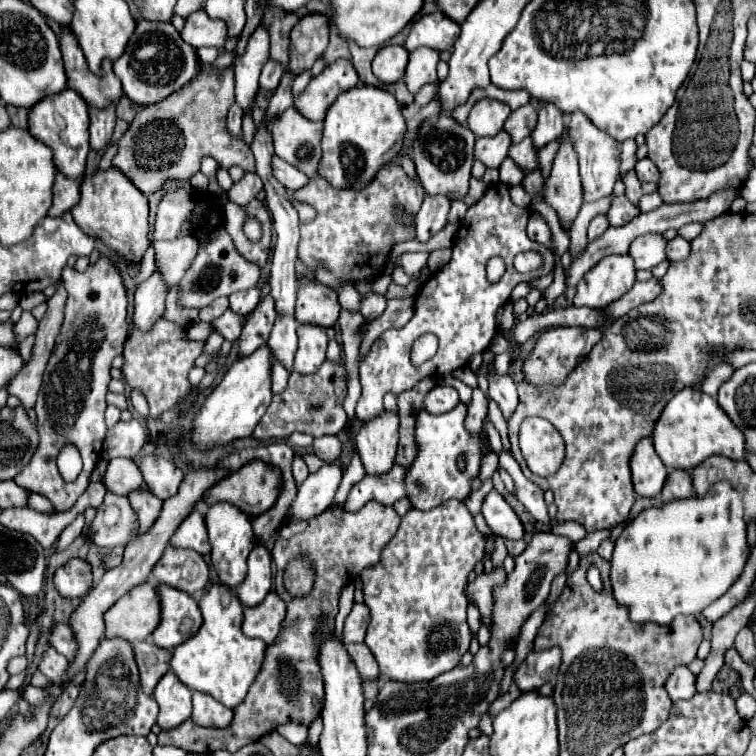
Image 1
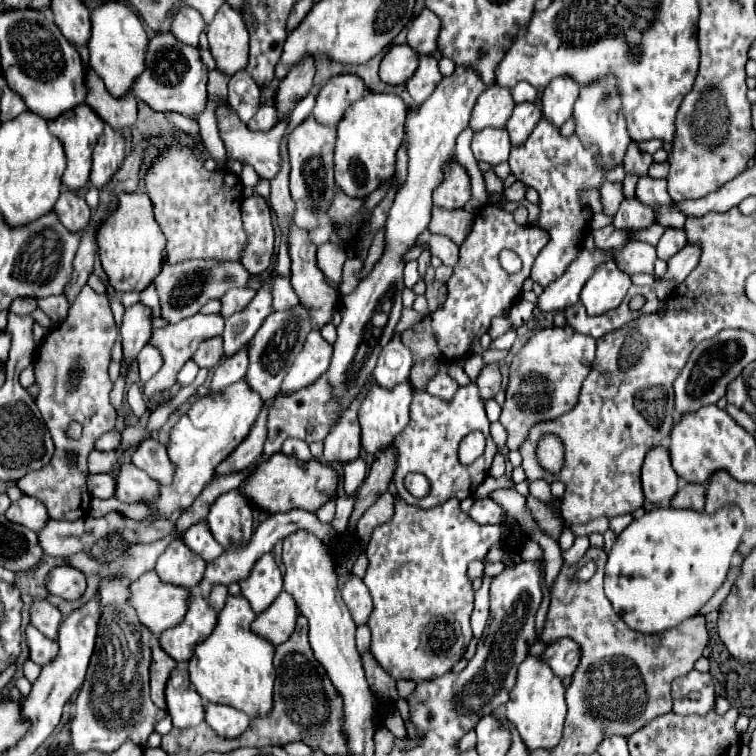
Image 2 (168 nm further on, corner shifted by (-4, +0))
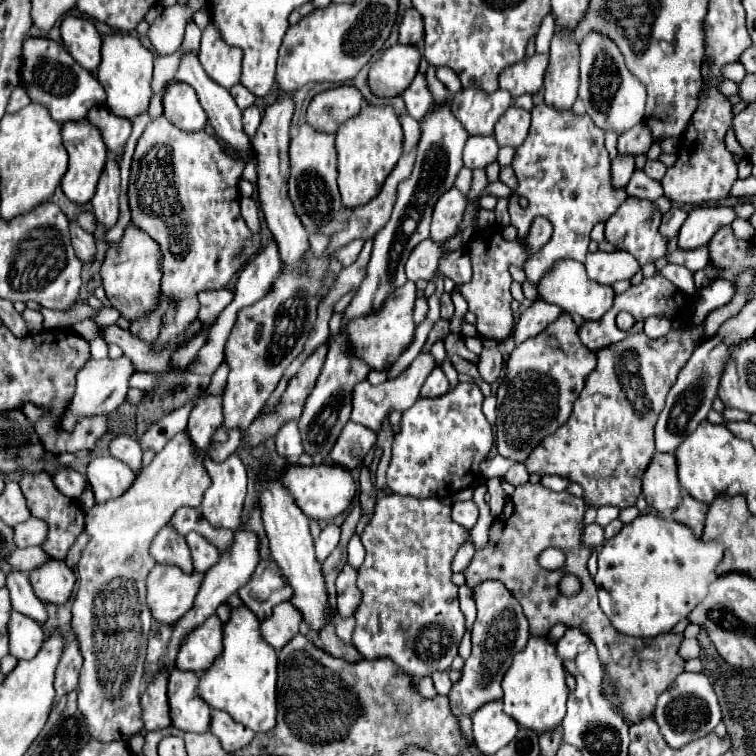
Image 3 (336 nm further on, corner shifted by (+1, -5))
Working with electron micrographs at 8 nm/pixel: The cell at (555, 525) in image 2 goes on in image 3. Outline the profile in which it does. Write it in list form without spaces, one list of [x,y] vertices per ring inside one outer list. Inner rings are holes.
[[[523,484],[515,488],[515,494],[507,498],[503,512],[493,520],[489,530],[489,544],[477,550],[469,568],[463,572],[467,586],[477,586],[485,580],[499,580],[513,590],[521,602],[523,612],[529,620],[529,632],[543,636],[557,622],[567,628],[579,628],[597,646],[599,660],[605,670],[607,696],[615,708],[621,710],[627,726],[633,726],[653,716],[659,694],[663,694],[673,680],[685,670],[685,658],[679,654],[683,634],[667,632],[655,638],[633,638],[617,632],[609,618],[597,604],[595,582],[587,570],[591,548],[581,546],[581,520],[585,514],[585,502],[567,492],[553,492],[541,484]],[[545,548],[559,548],[565,554],[565,564],[559,570],[541,570],[537,566],[537,554]],[[569,572],[579,576],[583,588],[577,596],[567,598],[559,594],[559,580]]]

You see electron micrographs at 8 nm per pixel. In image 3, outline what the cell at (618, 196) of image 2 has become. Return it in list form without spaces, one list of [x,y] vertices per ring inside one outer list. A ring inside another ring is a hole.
[[[615,158],[611,162],[611,180],[613,180],[611,184],[615,188],[625,188],[627,186],[631,174],[635,172],[635,164],[633,162],[635,162],[633,158]]]

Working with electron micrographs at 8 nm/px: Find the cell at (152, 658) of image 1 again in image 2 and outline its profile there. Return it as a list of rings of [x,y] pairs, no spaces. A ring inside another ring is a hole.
[[[154,641],[154,645],[152,645],[152,665],[150,665],[150,689],[152,689],[152,701],[160,709],[166,709],[164,687],[166,687],[168,675],[174,667],[176,667],[176,661],[170,659],[170,655],[160,649],[158,641]]]

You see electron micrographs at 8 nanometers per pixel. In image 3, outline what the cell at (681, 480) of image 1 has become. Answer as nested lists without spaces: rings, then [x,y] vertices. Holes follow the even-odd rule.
[[[683,494],[681,504],[673,510],[673,520],[689,526],[697,536],[701,536],[703,526],[705,526],[705,512],[707,512],[705,502],[699,502],[699,500],[691,498],[689,494]]]

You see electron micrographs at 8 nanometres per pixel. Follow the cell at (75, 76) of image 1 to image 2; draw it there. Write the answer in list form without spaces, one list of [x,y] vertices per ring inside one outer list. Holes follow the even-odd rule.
[[[88,69],[88,79],[86,79],[88,87],[90,87],[90,93],[86,97],[86,103],[102,117],[102,121],[106,121],[110,127],[114,129],[126,129],[130,125],[134,125],[136,121],[136,99],[134,95],[126,95],[126,97],[112,97],[102,79],[92,71]]]

